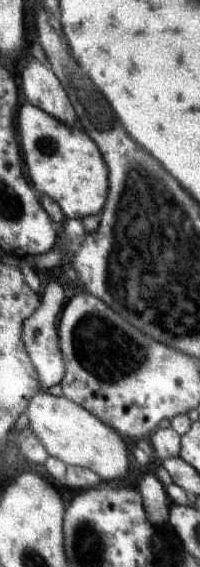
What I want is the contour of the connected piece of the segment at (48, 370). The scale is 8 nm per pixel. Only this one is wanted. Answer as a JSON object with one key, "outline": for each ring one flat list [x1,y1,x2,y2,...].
{"outline":[[53,299,53,305,45,301,39,309,23,321,23,345,39,377,43,390,61,383,65,373,65,365,59,347,57,318,62,314,63,305]]}

